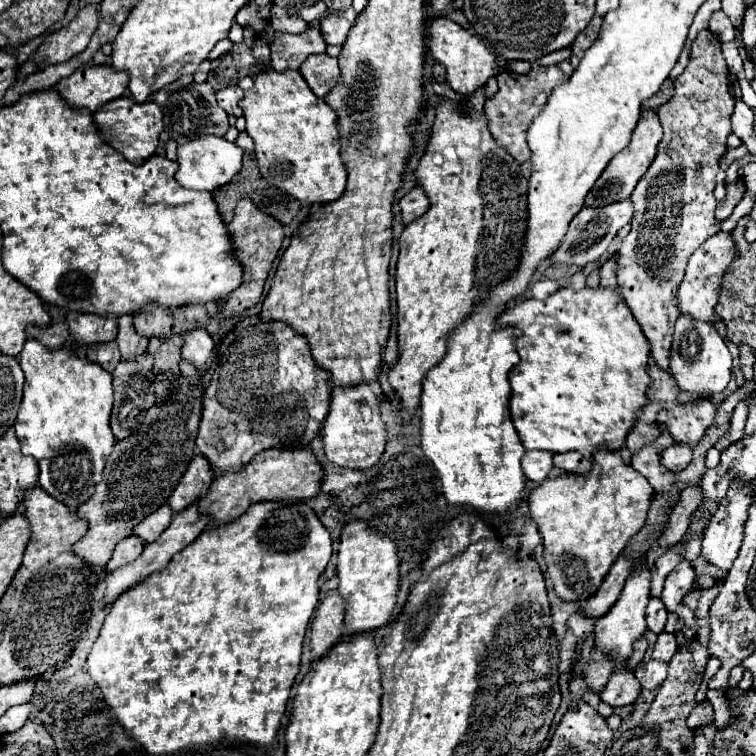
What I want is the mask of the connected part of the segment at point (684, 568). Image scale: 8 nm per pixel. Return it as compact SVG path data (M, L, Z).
M689 561L679 563L665 579L665 587L663 587L663 595L661 601L667 605L667 609L671 613L677 611L677 607L681 605L679 601L693 589L695 583L695 571L691 567Z

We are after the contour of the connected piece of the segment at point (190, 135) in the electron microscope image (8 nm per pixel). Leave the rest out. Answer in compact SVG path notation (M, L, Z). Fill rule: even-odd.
M189 83L187 87L171 91L169 99L163 105L163 121L165 121L165 133L175 143L185 143L197 139L199 135L209 135L209 133L223 137L229 129L227 113L217 105L215 91L209 83Z

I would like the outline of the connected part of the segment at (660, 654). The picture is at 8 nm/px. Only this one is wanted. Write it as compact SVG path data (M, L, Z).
M659 633L659 639L655 643L655 649L653 649L653 659L659 659L659 661L671 661L671 657L675 655L677 651L677 641L675 641L675 635L671 633Z

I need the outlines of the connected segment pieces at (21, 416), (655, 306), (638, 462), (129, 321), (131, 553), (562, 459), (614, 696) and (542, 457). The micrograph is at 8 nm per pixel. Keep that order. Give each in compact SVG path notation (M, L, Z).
M31 339L25 343L19 355L19 365L25 371L23 401L15 421L15 433L21 443L21 453L37 461L39 485L51 497L55 497L57 501L65 503L71 511L75 511L83 501L91 497L91 493L95 493L95 485L103 477L105 461L115 445L115 437L109 427L109 415L113 405L111 375L103 371L101 365L75 357L67 349L49 351Z
M703 29L697 33L691 53L689 53L689 65L685 71L675 79L675 93L667 105L661 105L657 109L657 117L663 125L663 139L659 141L657 155L647 169L647 173L639 179L631 201L635 207L633 219L631 219L631 231L623 239L619 249L619 263L617 263L617 283L619 291L631 309L633 317L641 325L645 337L651 343L651 357L653 361L667 369L669 359L669 347L671 347L671 335L673 335L673 323L679 317L677 311L677 287L683 279L687 261L691 253L711 235L719 231L719 221L715 219L715 205L717 199L713 197L715 189L715 173L719 171L719 157L727 149L727 135L731 133L731 113L733 113L735 99L729 91L729 69L721 53L721 41L709 31Z
M657 425L657 429L659 429L657 439L635 451L631 457L631 465L651 483L655 497L667 501L667 517L669 517L679 503L679 485L677 485L677 475L671 473L661 463L661 453L673 443L673 437L671 433L667 433L665 425Z
M121 315L119 317L119 335L117 335L117 345L119 345L119 353L121 359L125 361L133 361L137 357L141 357L147 349L149 339L139 337L133 329L133 315Z
M125 537L113 551L113 557L111 561L107 563L107 571L113 571L113 569L119 569L131 561L135 561L139 555L141 555L141 549L143 549L143 539L141 537Z
M575 451L555 455L555 465L565 471L575 471L575 473L587 473L591 469L591 461L583 459L583 455L575 453Z
M621 671L611 675L611 681L607 681L607 685L603 687L601 699L611 707L621 707L635 703L639 693L641 693L639 681L631 673Z
M527 451L523 455L523 471L529 481L543 481L553 467L553 453L547 451Z

